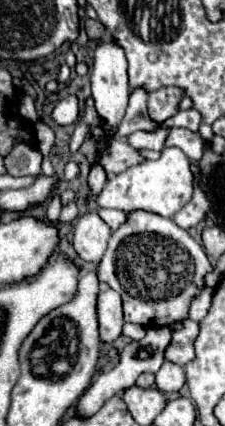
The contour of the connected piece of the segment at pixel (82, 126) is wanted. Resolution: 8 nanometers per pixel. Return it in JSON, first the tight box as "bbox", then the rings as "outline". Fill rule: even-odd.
{"bbox":[71,96,101,152],"outline":[[[89,96],[89,98],[85,100],[85,108],[83,108],[81,118],[75,122],[75,132],[73,132],[73,136],[71,136],[71,152],[77,152],[77,148],[81,146],[81,142],[83,142],[85,136],[87,136],[87,130],[89,130],[89,128],[95,128],[97,124],[101,124],[101,118],[99,118],[99,114],[97,114],[97,110],[95,110],[93,98]]]}

